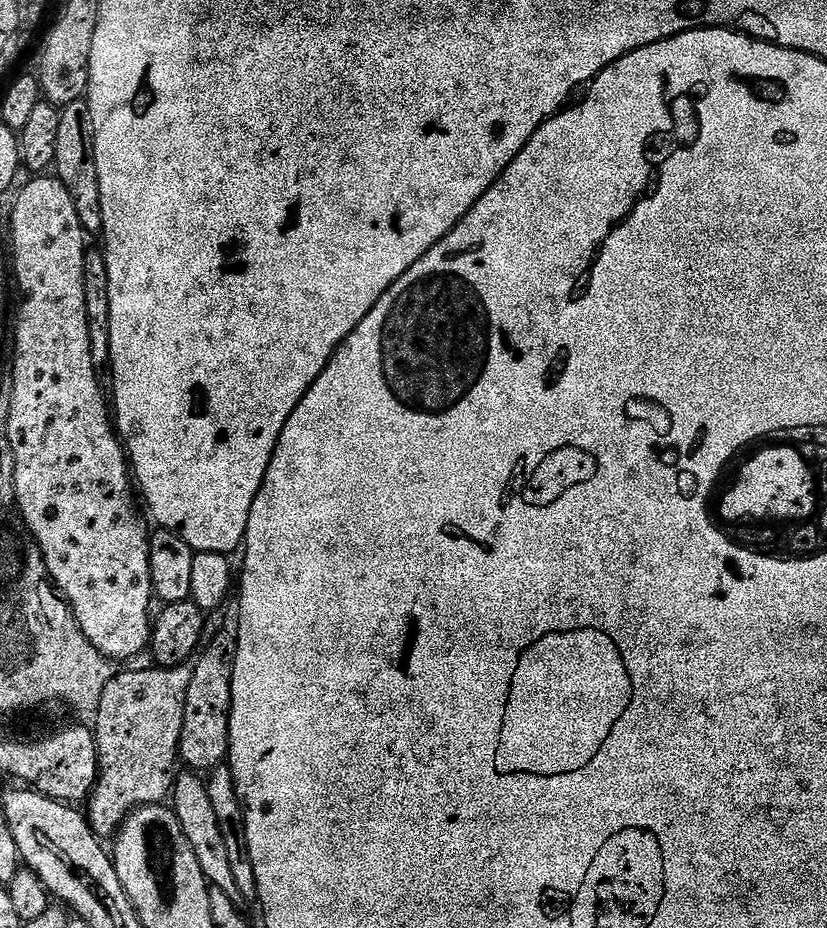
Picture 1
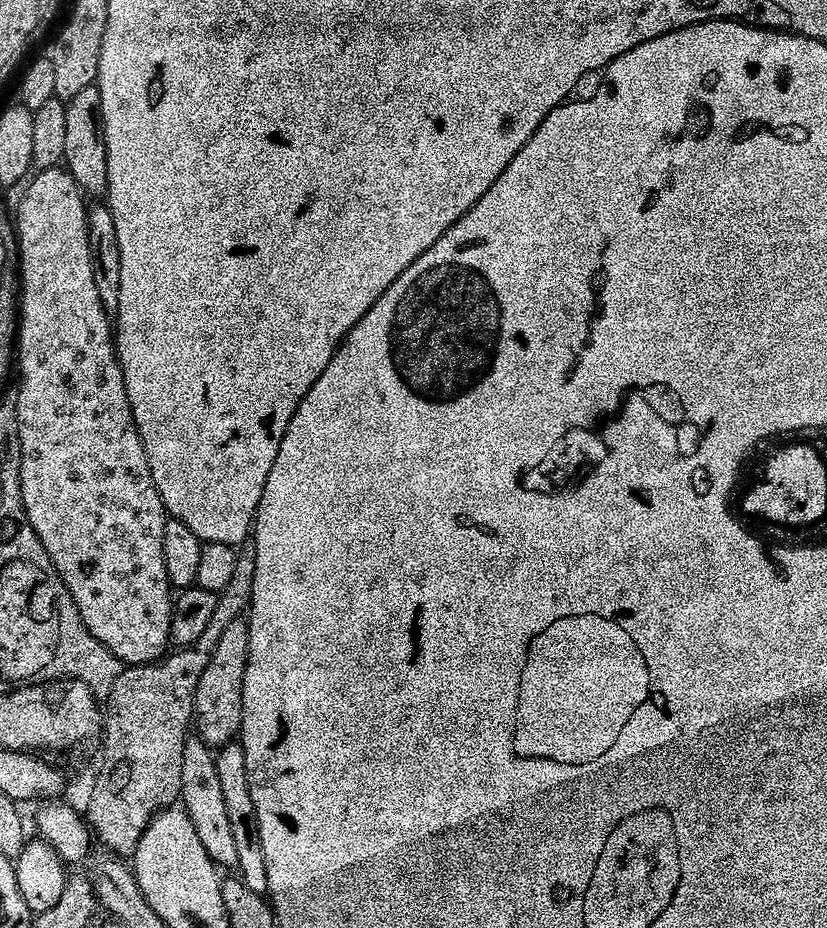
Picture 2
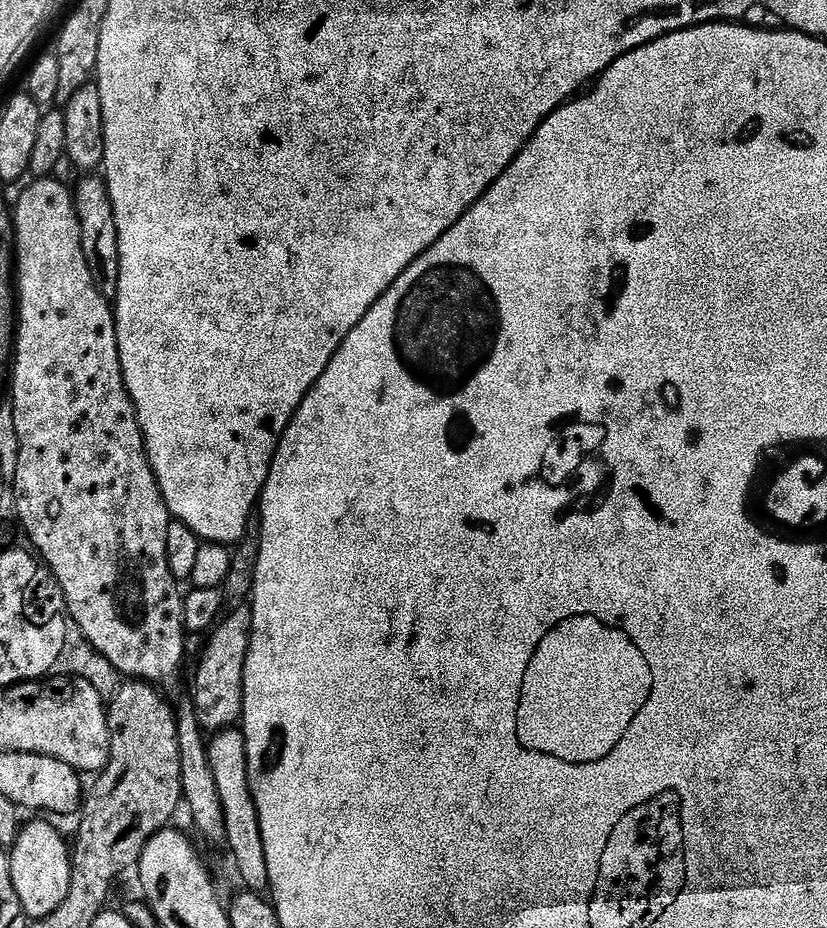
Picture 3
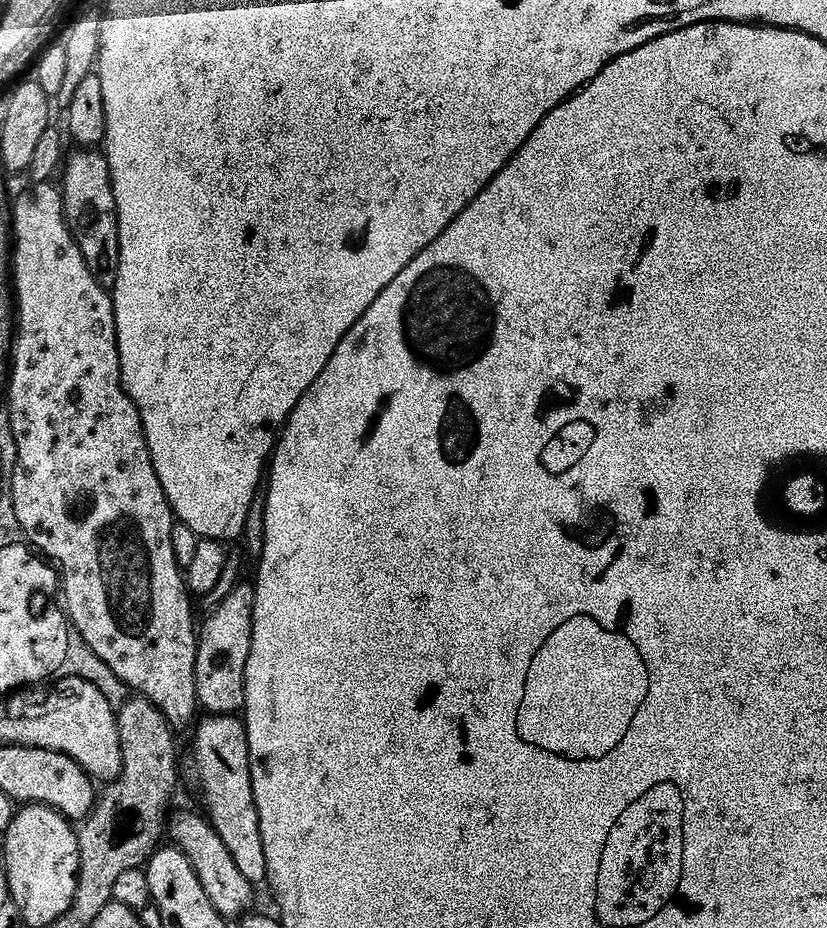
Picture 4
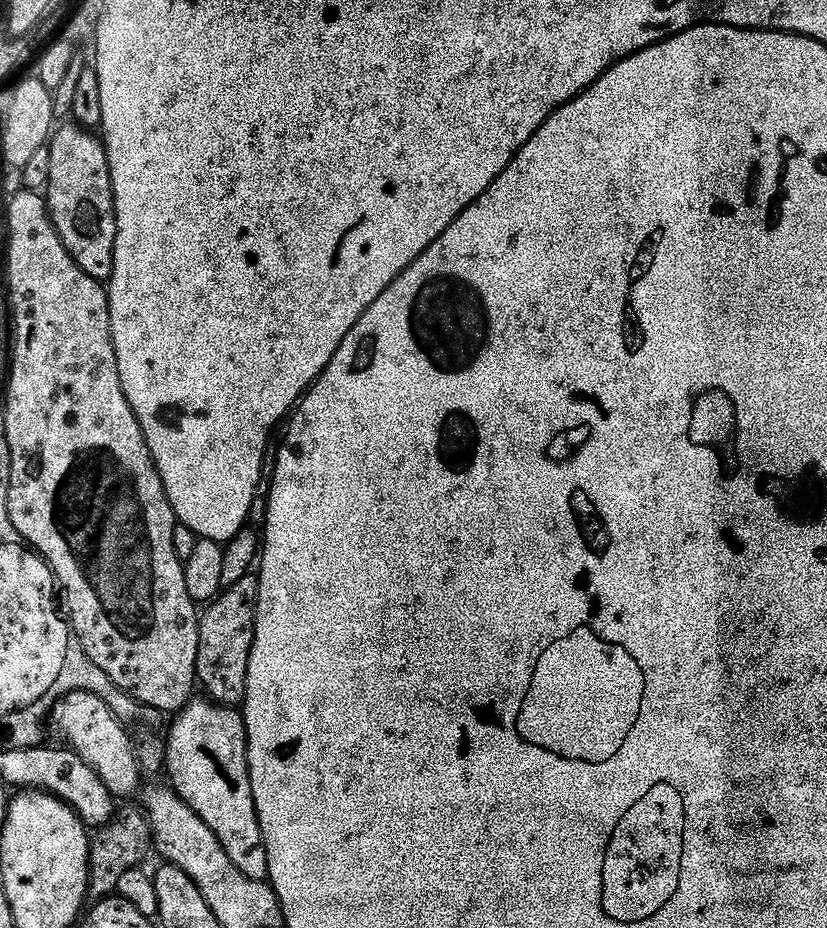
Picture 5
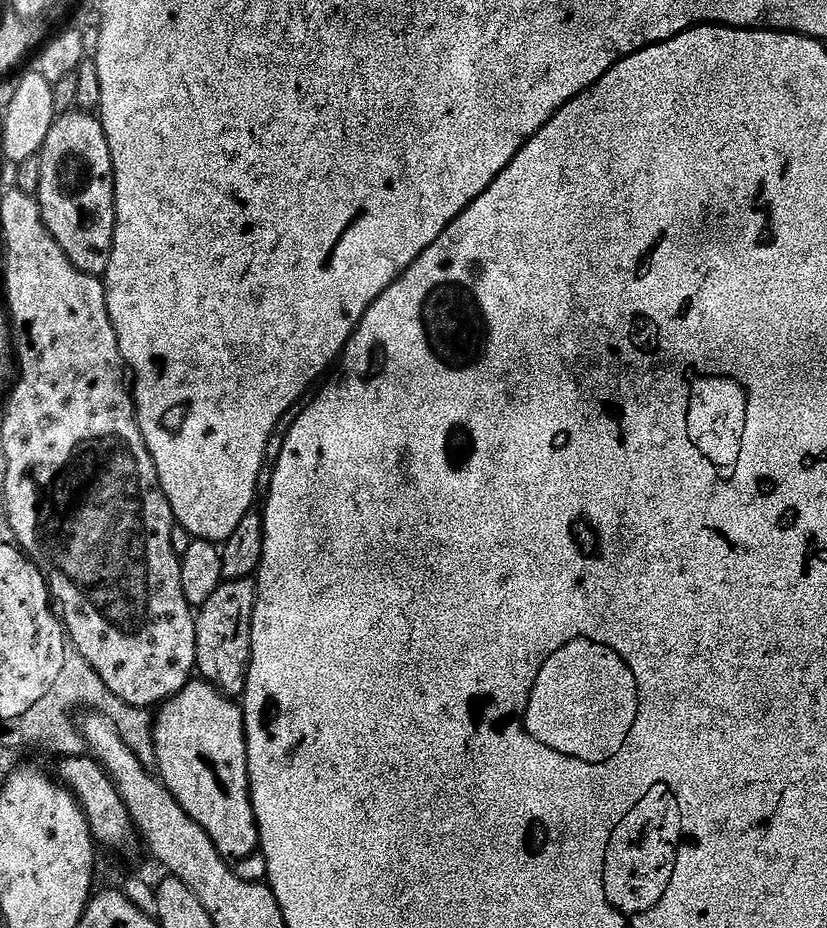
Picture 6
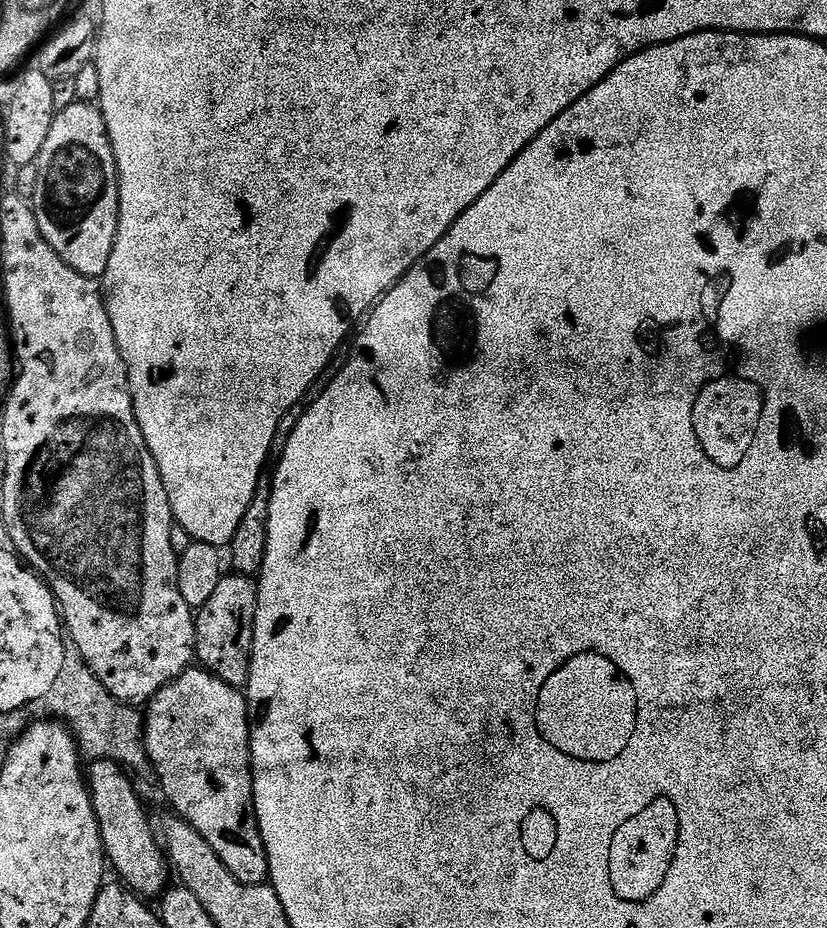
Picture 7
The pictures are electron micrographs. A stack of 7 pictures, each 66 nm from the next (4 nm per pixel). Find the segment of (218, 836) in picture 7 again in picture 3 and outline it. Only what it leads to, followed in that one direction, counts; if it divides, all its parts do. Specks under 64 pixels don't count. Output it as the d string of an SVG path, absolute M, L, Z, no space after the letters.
M235 727L225 728L208 740L208 757L210 770L214 770L214 782L218 782L218 794L222 798L222 806L226 814L226 848L232 851L236 859L236 868L244 872L253 868L260 878L267 877L266 846L262 846L262 830L256 803L248 785L248 755L243 731Z

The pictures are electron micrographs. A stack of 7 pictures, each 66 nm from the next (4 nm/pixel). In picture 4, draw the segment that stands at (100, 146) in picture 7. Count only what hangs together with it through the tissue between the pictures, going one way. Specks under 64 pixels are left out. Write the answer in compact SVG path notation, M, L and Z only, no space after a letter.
M96 150L74 152L76 153L72 157L69 155L62 164L64 217L70 226L72 237L78 242L78 250L82 250L82 258L86 258L86 266L90 266L103 288L111 290L118 282L120 231L108 157Z

